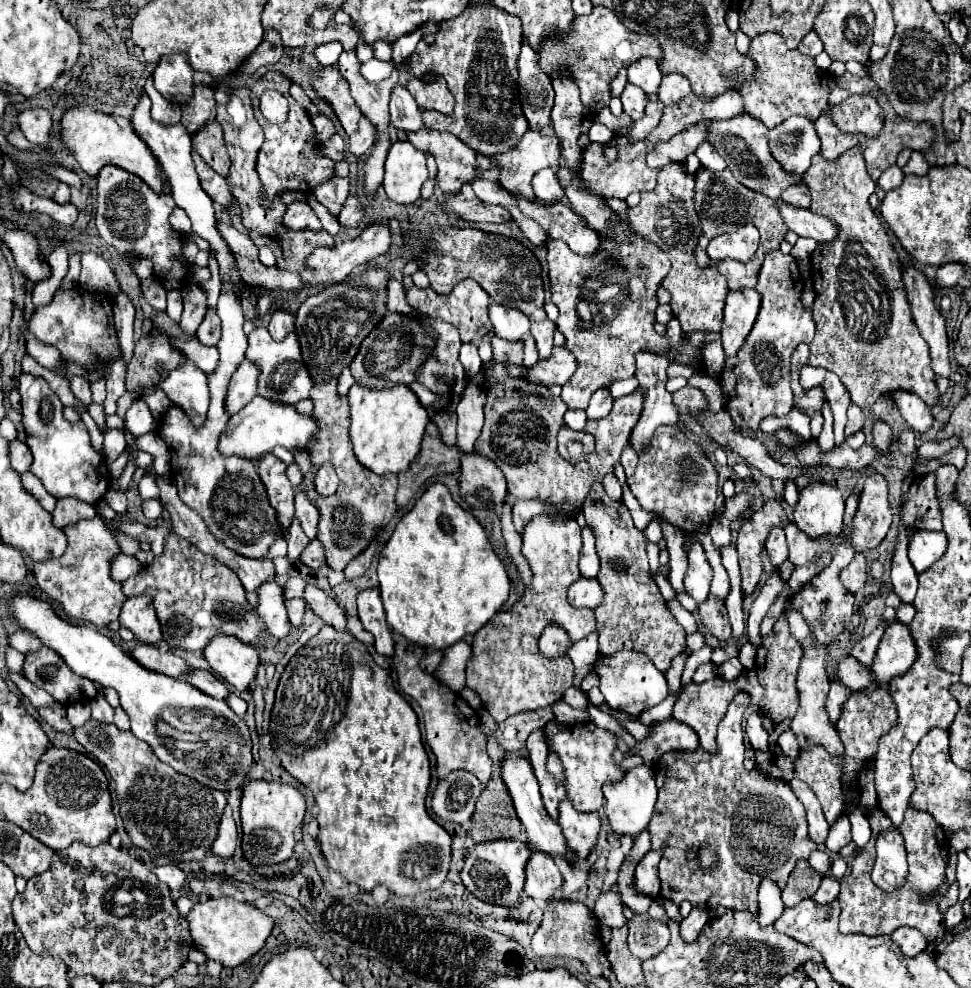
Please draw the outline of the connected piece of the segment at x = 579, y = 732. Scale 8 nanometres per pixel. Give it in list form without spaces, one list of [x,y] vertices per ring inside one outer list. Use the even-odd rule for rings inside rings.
[[[594,722],[568,726],[562,732],[546,740],[548,750],[558,754],[564,766],[564,790],[566,798],[574,804],[578,812],[596,812],[604,806],[602,786],[606,782],[618,782],[624,776],[624,770],[612,760],[612,750],[616,750],[616,736],[604,728],[594,726]]]

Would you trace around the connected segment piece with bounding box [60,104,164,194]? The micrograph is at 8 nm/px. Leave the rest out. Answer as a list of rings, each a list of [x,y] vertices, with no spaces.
[[[76,104],[72,108],[66,110],[66,114],[60,120],[60,140],[62,144],[72,152],[72,156],[76,158],[76,162],[80,164],[80,168],[90,174],[90,176],[98,176],[98,172],[112,164],[118,168],[124,168],[126,172],[132,172],[134,176],[142,178],[156,194],[162,194],[162,168],[158,164],[158,160],[154,158],[154,154],[150,152],[150,148],[138,138],[138,134],[134,132],[132,126],[120,128],[114,120],[114,116],[104,114],[104,112],[96,112],[96,108],[90,108],[86,104]]]

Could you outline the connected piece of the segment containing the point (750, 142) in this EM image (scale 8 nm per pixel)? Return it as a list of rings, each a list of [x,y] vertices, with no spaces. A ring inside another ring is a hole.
[[[740,114],[740,116],[734,116],[732,120],[712,122],[712,132],[708,132],[708,142],[726,160],[728,170],[736,176],[736,180],[740,180],[746,188],[750,188],[754,192],[760,192],[772,200],[778,200],[784,188],[788,188],[796,182],[802,182],[802,178],[796,174],[784,172],[780,168],[780,164],[768,152],[768,136],[766,134],[768,134],[768,128],[760,120],[754,120],[748,114]]]

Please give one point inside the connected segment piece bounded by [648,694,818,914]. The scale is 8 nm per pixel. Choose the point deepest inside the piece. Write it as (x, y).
(757, 826)

